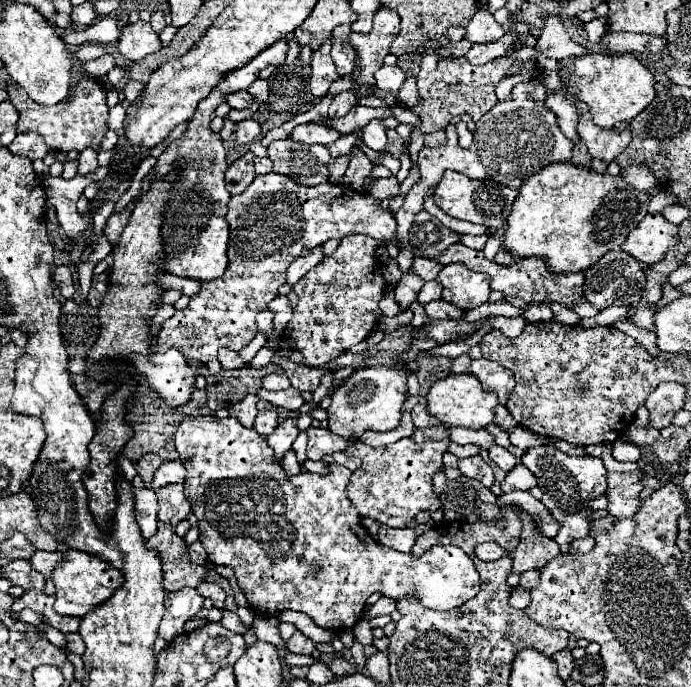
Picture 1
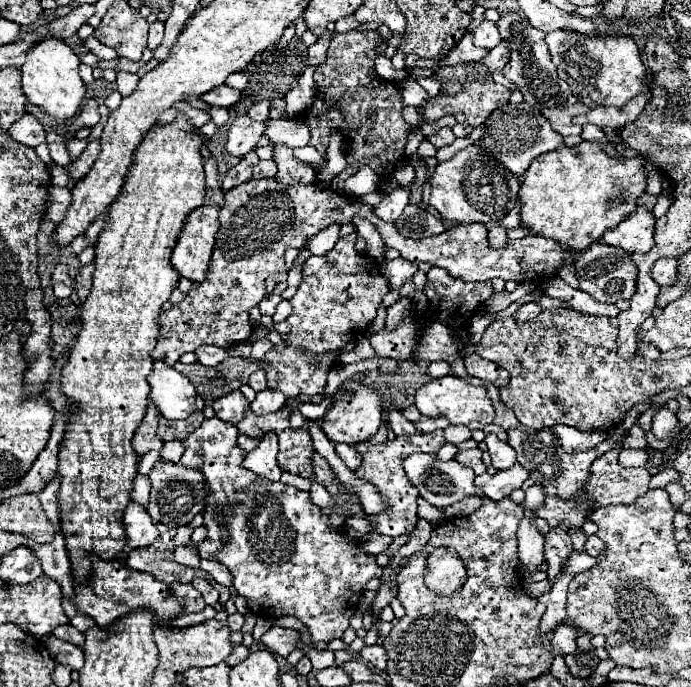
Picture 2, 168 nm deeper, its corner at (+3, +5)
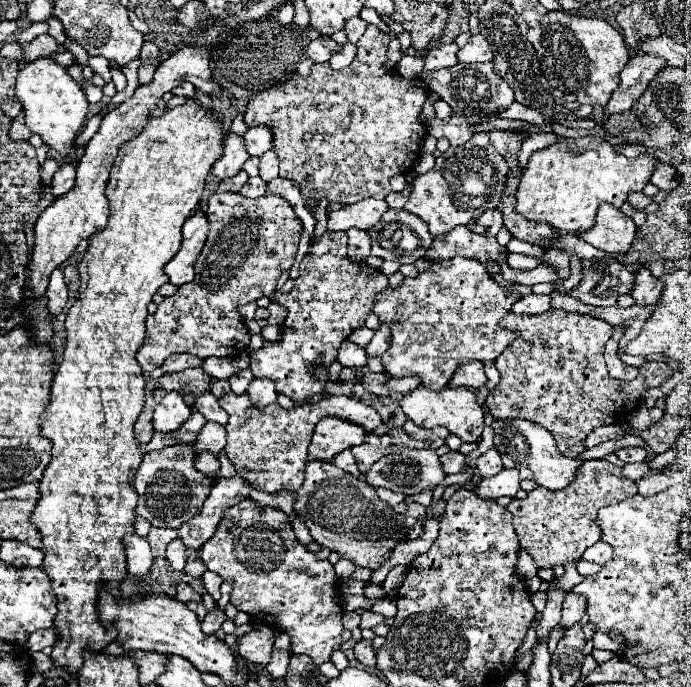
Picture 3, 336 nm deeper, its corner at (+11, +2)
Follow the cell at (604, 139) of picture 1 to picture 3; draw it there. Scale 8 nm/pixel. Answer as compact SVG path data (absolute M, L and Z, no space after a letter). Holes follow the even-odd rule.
M636 54L634 58L630 58L630 62L620 72L622 84L616 90L616 94L612 94L610 102L604 106L604 112L608 116L616 112L628 112L638 102L638 98L644 94L650 80L664 66L666 62L660 56L652 56L652 54Z

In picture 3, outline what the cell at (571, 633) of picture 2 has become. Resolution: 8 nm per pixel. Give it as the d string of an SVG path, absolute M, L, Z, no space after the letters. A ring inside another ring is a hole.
M566 594L564 606L562 606L562 620L558 624L558 628L570 628L576 622L582 620L586 612L586 602L582 596L574 596L574 594Z

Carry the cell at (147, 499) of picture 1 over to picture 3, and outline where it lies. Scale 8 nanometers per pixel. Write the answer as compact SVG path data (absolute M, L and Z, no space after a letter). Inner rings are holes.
M130 532L124 536L124 550L126 550L126 562L128 562L128 572L134 576L144 576L150 566L152 566L152 548L146 538L138 536L136 532Z

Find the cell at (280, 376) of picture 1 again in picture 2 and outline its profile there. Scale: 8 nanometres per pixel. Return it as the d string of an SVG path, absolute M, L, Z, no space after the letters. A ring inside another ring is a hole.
M256 371L250 375L248 379L248 385L254 389L254 391L264 391L268 385L266 385L266 373L264 371Z

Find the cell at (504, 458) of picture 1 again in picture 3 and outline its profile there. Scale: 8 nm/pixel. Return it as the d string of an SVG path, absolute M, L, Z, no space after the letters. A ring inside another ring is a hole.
M490 448L488 452L484 452L478 460L476 460L476 466L478 466L478 472L480 476L488 478L488 476L494 476L498 474L504 466L502 466L502 458L500 458L500 452L496 448Z

